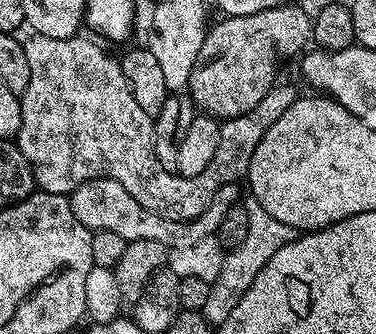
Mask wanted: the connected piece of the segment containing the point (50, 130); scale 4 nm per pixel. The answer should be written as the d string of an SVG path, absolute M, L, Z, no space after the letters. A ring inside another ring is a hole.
M30 35L30 38L25 38L24 44L26 47L26 54L28 55L28 71L30 72L30 78L28 79L28 87L20 94L20 100L22 103L22 122L20 123L20 127L18 128L16 134L16 144L18 150L24 155L24 159L28 159L28 163L32 167L32 171L34 172L34 179L37 185L37 188L41 190L43 193L60 193L63 195L69 195L74 192L76 187L80 187L85 183L85 181L91 181L92 179L96 179L97 177L107 177L108 179L116 179L116 183L120 183L124 187L124 191L128 191L128 195L132 195L132 199L136 199L136 203L140 203L144 207L148 207L148 211L152 211L153 213L159 213L161 217L164 219L172 219L173 221L191 221L192 219L196 219L196 215L200 215L204 210L208 207L208 203L212 203L212 199L216 195L216 191L220 191L220 187L224 187L225 185L232 185L242 180L249 174L250 164L252 163L252 155L256 151L256 147L260 143L260 139L264 139L264 135L268 131L268 127L272 127L272 123L276 123L276 119L280 119L280 115L284 115L284 111L288 111L288 107L292 107L292 103L298 100L300 93L299 90L296 91L290 85L282 85L282 83L275 84L274 88L268 91L268 95L264 95L264 99L260 99L260 103L256 103L256 107L252 107L252 111L248 111L244 115L240 115L239 117L231 117L229 119L223 120L221 122L222 127L222 138L220 139L220 147L216 147L216 155L212 159L212 163L210 166L203 171L200 175L196 175L195 177L183 177L181 173L173 170L166 169L160 163L160 159L156 155L156 147L154 146L154 118L150 117L145 111L144 107L140 107L140 103L136 103L136 95L132 95L132 91L128 87L128 83L124 79L124 71L122 70L122 66L120 64L119 58L115 57L106 57L106 53L101 49L100 46L97 45L99 42L97 40L89 41L85 35L79 35L77 37L69 37L68 39L48 39L47 37L39 37L37 35Z

